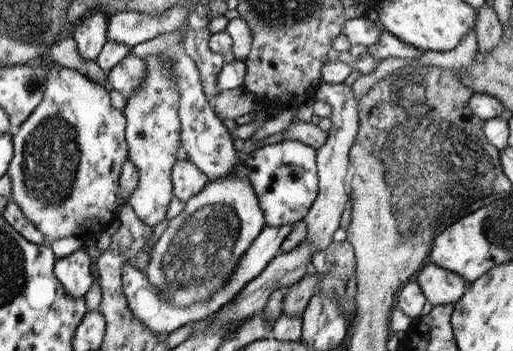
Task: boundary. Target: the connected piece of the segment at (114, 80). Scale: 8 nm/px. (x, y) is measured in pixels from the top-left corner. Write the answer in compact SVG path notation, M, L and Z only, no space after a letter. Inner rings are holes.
M130 47L124 60L112 66L107 71L107 76L112 89L118 91L124 99L128 99L141 88L146 76L146 63L144 59L134 56Z

